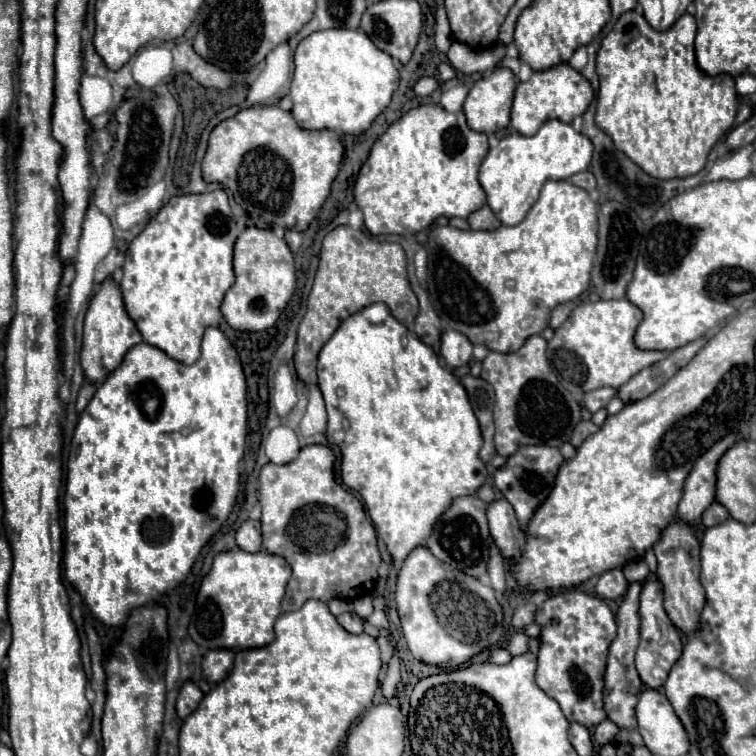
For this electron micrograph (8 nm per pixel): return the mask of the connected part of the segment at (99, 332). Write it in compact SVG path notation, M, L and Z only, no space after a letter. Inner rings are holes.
M107 278L101 284L101 288L95 292L95 296L91 298L89 310L85 314L81 366L83 366L87 382L91 382L91 384L103 382L107 378L107 374L111 374L111 370L115 370L123 362L123 356L127 354L127 350L141 342L143 342L143 338L139 334L139 330L135 328L133 320L125 312L119 286L111 278Z

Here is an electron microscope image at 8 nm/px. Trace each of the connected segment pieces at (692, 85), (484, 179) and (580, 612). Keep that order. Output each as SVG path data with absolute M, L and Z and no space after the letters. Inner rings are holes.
M631 10L625 12L617 24L613 26L613 30L603 38L601 50L597 52L597 74L599 74L599 94L597 94L597 114L595 114L595 124L611 136L611 140L615 142L615 146L619 146L619 150L623 150L645 174L651 174L653 178L685 178L685 176L693 176L699 170L705 168L707 164L707 156L711 152L711 148L715 146L715 142L733 126L735 114L737 114L737 90L735 90L735 80L729 74L719 74L719 76L707 76L699 70L697 62L695 62L695 50L693 50L693 40L695 40L695 18L691 14L683 14L669 30L665 32L657 32L653 30L647 20L643 18L641 12Z
M549 120L535 136L513 132L499 140L495 154L491 150L479 168L479 184L487 194L487 206L491 206L501 224L517 226L537 202L547 180L569 180L573 174L589 168L591 156L593 146L587 136L575 132L571 124Z
M569 590L563 594L555 594L551 598L547 598L539 612L537 612L537 624L541 624L543 632L541 632L541 648L537 654L537 684L539 688L551 696L553 700L559 702L565 718L569 722L579 722L587 728L597 726L599 722L603 722L607 718L607 712L603 708L603 676L605 676L605 668L607 668L607 654L609 654L609 646L617 636L617 622L615 622L615 614L611 612L611 608L607 606L607 602L599 596L591 596L579 590Z

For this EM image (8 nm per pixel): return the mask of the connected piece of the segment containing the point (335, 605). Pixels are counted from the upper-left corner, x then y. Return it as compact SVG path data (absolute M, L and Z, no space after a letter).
M332 599L328 603L328 608L330 612L337 617L339 614L343 612L354 612L352 602L347 602L341 599Z

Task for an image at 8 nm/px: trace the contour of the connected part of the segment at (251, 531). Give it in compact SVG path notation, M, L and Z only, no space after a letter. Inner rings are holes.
M247 520L243 526L237 530L237 546L247 552L259 552L263 550L263 540L261 540L261 522L259 520Z

